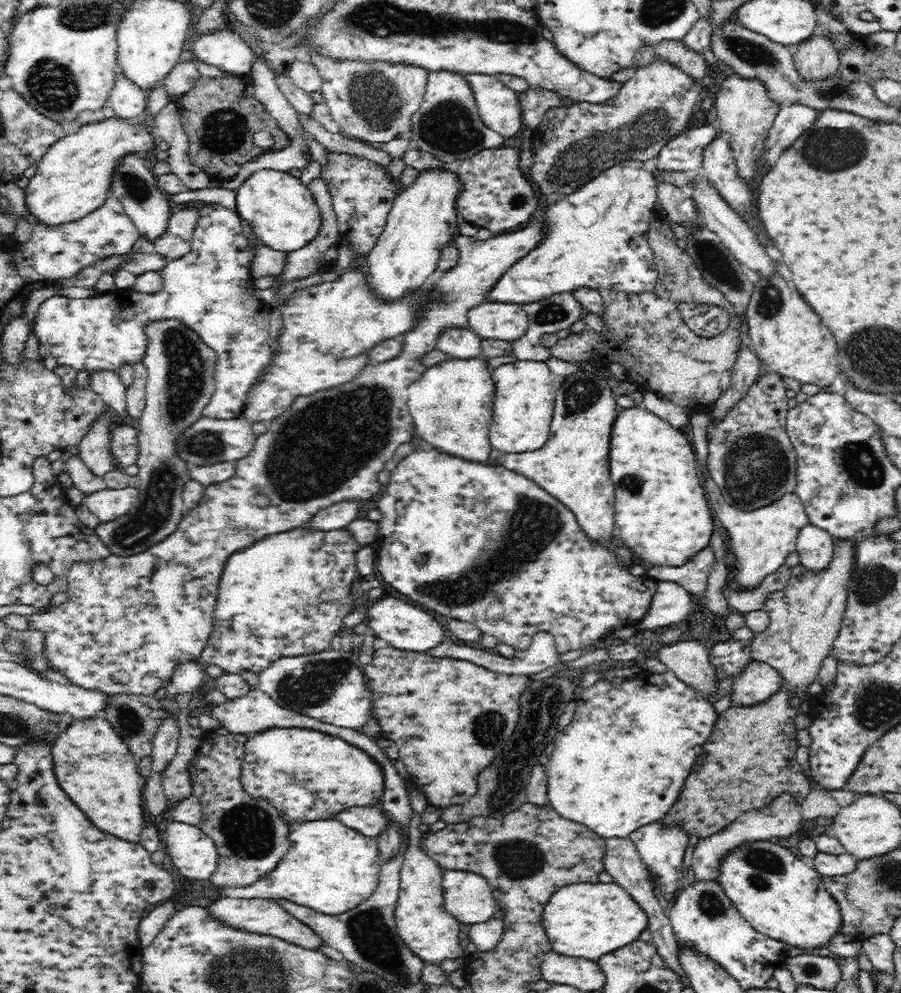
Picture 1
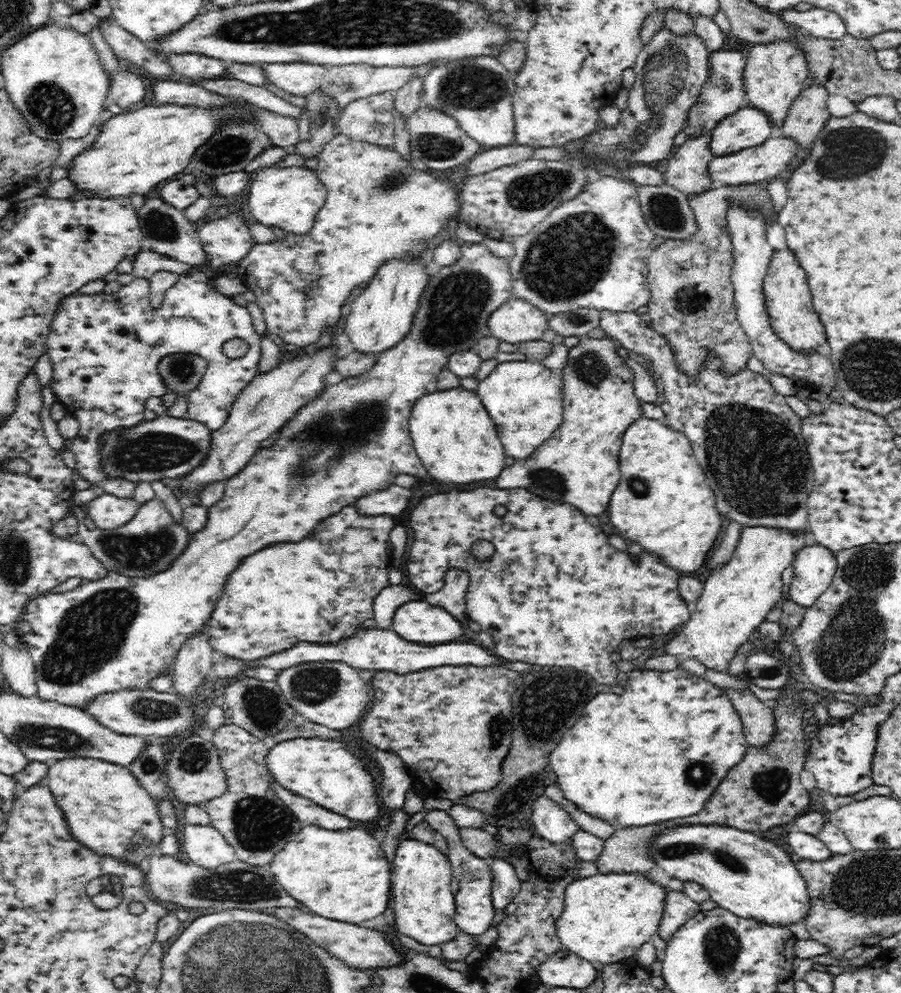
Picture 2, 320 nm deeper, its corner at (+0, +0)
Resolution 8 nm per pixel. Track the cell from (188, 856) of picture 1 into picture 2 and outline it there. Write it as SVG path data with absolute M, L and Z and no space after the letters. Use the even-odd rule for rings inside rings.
M187 824L182 834L182 850L191 864L201 868L218 868L237 860L226 837L211 824Z

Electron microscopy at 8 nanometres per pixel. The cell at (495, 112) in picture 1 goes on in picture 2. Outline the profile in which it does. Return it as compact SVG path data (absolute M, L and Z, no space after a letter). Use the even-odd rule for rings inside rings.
M492 56L440 63L423 78L424 103L430 109L442 109L458 121L459 127L482 148L508 146L515 141L513 96L516 85L513 77Z

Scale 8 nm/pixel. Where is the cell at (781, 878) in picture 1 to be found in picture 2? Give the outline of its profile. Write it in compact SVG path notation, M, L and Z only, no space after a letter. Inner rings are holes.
M722 825L668 828L651 844L652 860L671 878L701 884L720 907L736 916L788 926L807 918L811 895L807 881L784 849L751 832Z

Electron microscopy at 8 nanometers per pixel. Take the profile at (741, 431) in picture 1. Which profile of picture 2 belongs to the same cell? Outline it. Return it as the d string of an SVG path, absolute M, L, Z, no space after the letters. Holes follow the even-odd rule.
M600 310L600 322L599 327L606 332L607 336L613 337L614 340L618 340L620 344L627 350L631 350L640 356L645 356L648 358L648 369L647 371L652 375L654 383L656 383L657 388L657 401L655 404L660 406L664 411L665 417L663 421L674 430L684 434L690 442L692 442L692 448L694 448L694 454L696 454L696 460L700 462L706 478L708 478L708 484L710 488L714 490L716 494L716 504L718 504L718 510L720 514L728 516L730 520L736 520L744 526L765 526L766 528L786 528L786 529L795 529L795 532L809 532L808 526L808 506L807 498L810 492L812 492L814 478L813 470L811 467L811 462L808 456L808 451L806 448L806 441L804 440L804 435L800 430L800 424L802 424L802 418L798 417L790 406L786 403L784 399L785 395L779 392L776 392L774 385L771 384L771 381L764 375L760 373L752 372L748 368L743 368L742 370L736 371L735 375L726 375L724 371L720 370L720 359L710 358L706 362L706 367L699 372L701 374L700 380L689 380L688 375L684 375L684 371L680 371L674 363L674 351L670 347L670 343L666 341L664 335L660 335L650 327L645 321L640 320L640 315L636 315L634 312L614 312L612 310Z

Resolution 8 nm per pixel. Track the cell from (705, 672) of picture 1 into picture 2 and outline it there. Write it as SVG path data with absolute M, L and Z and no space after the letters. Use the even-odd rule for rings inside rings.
M722 688L730 697L734 709L743 723L743 733L749 746L766 745L775 732L775 716L772 707L760 701L750 690Z

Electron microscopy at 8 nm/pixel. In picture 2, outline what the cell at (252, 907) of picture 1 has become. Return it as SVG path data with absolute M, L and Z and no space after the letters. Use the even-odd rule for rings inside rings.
M278 907L272 908L269 912L272 916L302 932L309 939L314 940L316 945L326 948L330 954L334 954L336 958L343 960L352 968L361 971L374 970L374 968L388 968L389 965L396 965L401 961L400 951L392 948L392 944L388 944L388 940L384 940L384 934L378 932L378 930L368 930L368 928L338 922L338 920L326 920L322 916L314 916L310 912L306 914L304 910L294 908Z

